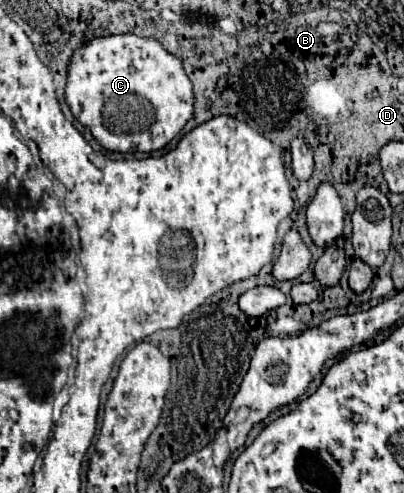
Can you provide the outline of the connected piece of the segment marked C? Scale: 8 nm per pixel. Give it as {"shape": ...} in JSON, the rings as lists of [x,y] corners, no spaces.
{"shape":[[[130,33],[92,39],[74,51],[68,65],[66,103],[72,115],[90,129],[104,149],[116,153],[152,153],[166,147],[184,129],[194,111],[194,93],[178,57],[164,51],[156,39],[142,39]]]}

